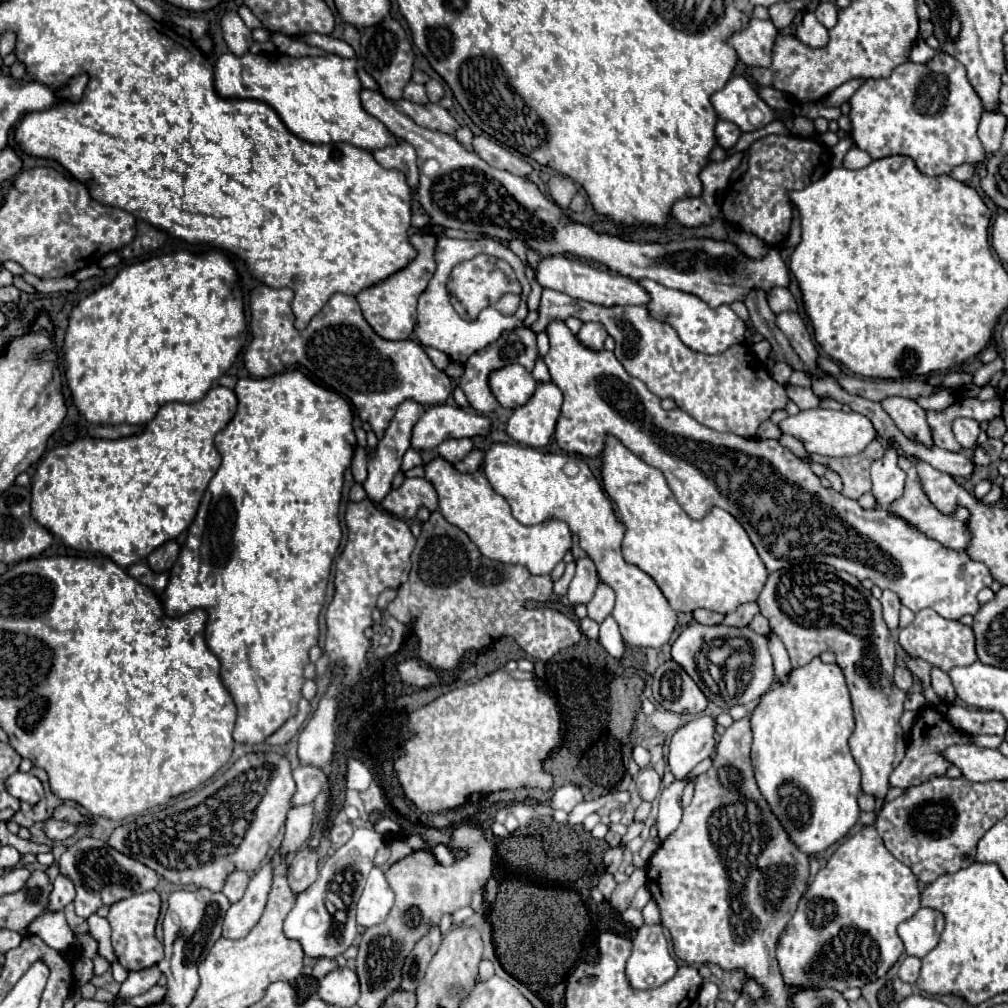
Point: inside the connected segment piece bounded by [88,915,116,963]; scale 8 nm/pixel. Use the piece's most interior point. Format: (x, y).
(99, 929)

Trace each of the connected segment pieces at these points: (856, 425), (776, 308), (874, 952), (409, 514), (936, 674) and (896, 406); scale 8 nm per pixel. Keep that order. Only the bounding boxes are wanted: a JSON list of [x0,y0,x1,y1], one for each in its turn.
[[780,407,876,457],[768,289,798,315],[776,827,920,991],[382,479,438,521],[930,667,956,703],[880,397,932,445]]

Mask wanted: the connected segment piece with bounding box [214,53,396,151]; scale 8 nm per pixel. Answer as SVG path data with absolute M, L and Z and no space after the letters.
M224 53L214 63L214 87L216 93L224 99L256 99L270 105L284 125L300 139L310 143L350 143L354 147L374 151L386 145L394 145L396 137L372 115L362 109L360 103L360 79L356 75L356 59L344 59L338 55L326 57L288 57L288 55L252 55L244 53L242 57L234 53Z

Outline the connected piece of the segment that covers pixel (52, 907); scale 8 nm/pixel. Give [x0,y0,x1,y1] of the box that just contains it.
[48,875,76,913]

